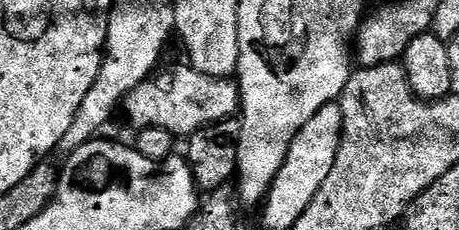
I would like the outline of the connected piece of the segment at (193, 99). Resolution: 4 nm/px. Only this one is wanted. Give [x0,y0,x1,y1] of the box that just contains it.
[123,63,241,139]

